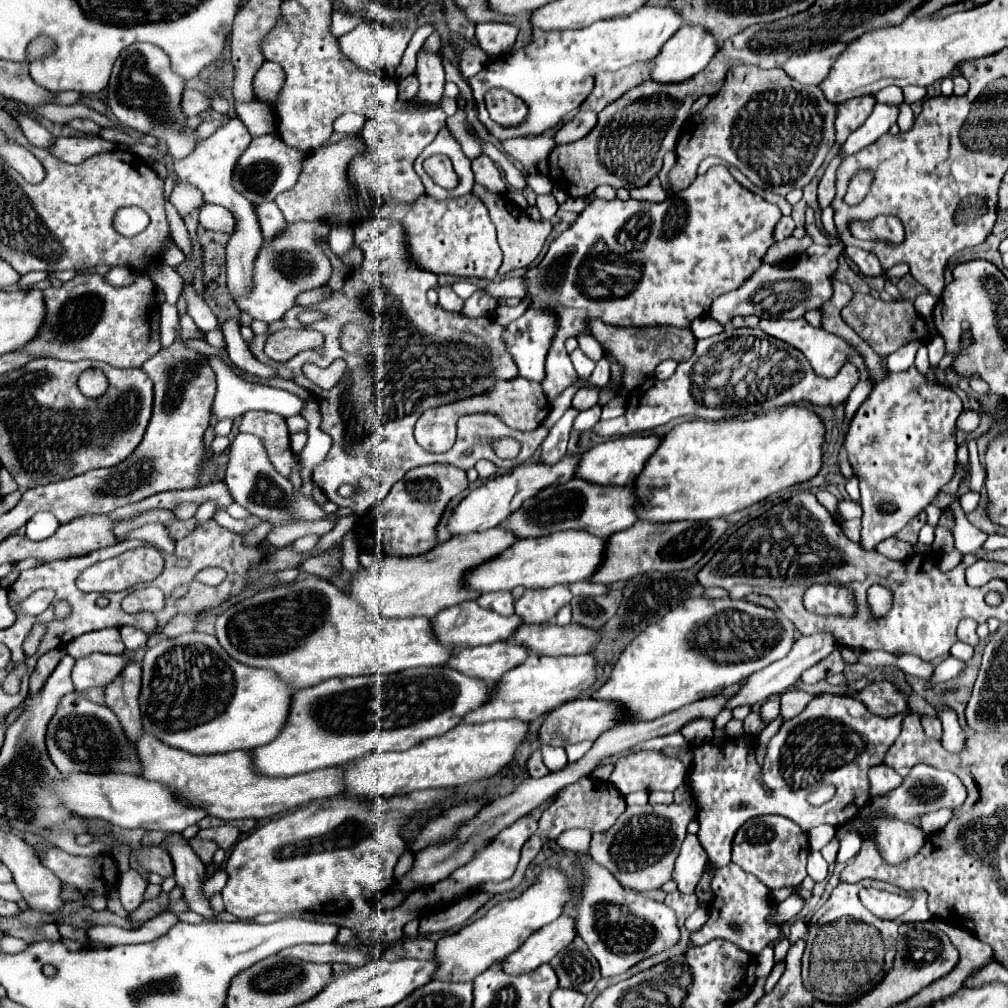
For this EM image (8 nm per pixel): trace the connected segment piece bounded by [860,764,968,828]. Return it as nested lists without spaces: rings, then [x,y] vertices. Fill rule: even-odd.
[[[916,764],[898,788],[894,788],[892,792],[884,794],[884,796],[876,796],[876,798],[868,800],[866,808],[860,810],[860,818],[868,818],[874,812],[882,812],[892,820],[900,820],[900,822],[906,822],[906,824],[920,828],[920,818],[924,814],[936,812],[944,806],[958,808],[966,802],[966,798],[968,798],[968,790],[954,772],[942,772],[942,770],[936,770],[928,764]]]

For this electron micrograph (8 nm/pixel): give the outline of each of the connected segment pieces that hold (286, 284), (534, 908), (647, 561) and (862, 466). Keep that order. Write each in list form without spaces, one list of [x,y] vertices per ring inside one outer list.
[[[288,222],[278,236],[262,244],[254,260],[254,286],[246,296],[236,300],[236,306],[252,318],[270,324],[280,320],[296,304],[298,294],[326,286],[332,276],[332,266],[322,250],[322,242],[328,234],[330,228],[324,222]]]
[[[542,868],[536,882],[520,898],[496,904],[484,918],[464,926],[454,934],[442,936],[436,942],[436,952],[432,958],[436,962],[436,972],[432,974],[432,980],[472,982],[486,968],[504,960],[510,952],[520,948],[532,932],[556,920],[562,912],[562,906],[570,900],[570,892],[572,892],[572,878],[564,876],[554,868]]]
[[[704,520],[704,522],[680,522],[680,524],[644,524],[636,522],[634,526],[616,532],[612,538],[606,540],[604,562],[598,570],[588,578],[592,584],[614,584],[626,582],[636,574],[660,570],[684,570],[694,566],[726,532],[728,522],[724,520]]]
[[[908,368],[908,372],[900,374],[888,374],[884,382],[874,384],[870,396],[852,418],[844,440],[852,470],[860,480],[860,506],[864,510],[860,546],[864,550],[876,550],[878,542],[888,536],[896,536],[896,532],[900,532],[910,518],[920,514],[936,498],[940,488],[952,480],[958,464],[956,418],[960,412],[962,402],[956,392],[944,388],[940,382],[928,384],[916,368]]]

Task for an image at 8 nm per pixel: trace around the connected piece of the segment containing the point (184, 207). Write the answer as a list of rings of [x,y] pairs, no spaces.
[[[176,182],[176,186],[174,186],[170,202],[176,206],[180,216],[190,214],[192,210],[196,210],[196,208],[200,208],[204,204],[204,202],[200,202],[200,192],[196,192],[196,188],[186,188],[180,182]]]

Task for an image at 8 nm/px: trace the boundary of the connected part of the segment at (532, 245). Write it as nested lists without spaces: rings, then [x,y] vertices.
[[[478,190],[478,196],[484,196],[486,208],[490,210],[490,218],[492,218],[496,230],[498,230],[498,244],[500,244],[500,250],[504,254],[504,260],[502,260],[502,266],[500,266],[498,272],[506,274],[506,272],[516,270],[516,268],[526,268],[542,250],[542,246],[544,246],[544,242],[546,242],[546,238],[552,230],[552,224],[532,220],[526,212],[516,208],[510,202],[510,198],[506,198],[506,196],[492,196],[484,190]]]

